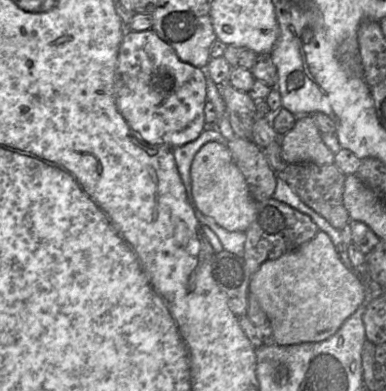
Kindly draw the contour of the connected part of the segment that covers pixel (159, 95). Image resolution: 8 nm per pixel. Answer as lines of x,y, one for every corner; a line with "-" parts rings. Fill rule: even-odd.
152,29
126,30
117,58
115,96
124,121
150,145
182,146
197,139
204,130
205,69
181,61
174,49

